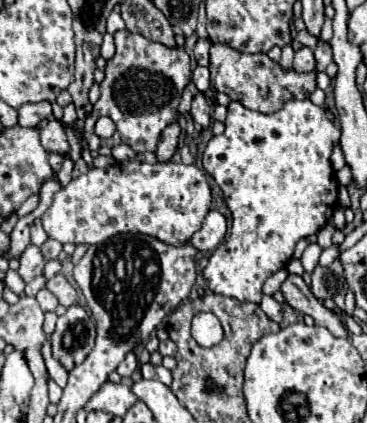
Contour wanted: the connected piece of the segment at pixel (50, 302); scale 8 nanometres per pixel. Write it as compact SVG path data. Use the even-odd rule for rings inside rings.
M46 288L38 292L36 300L38 300L38 304L40 304L40 308L42 308L44 312L54 312L54 310L56 310L56 306L58 306L56 296L54 296L50 290L46 290Z

